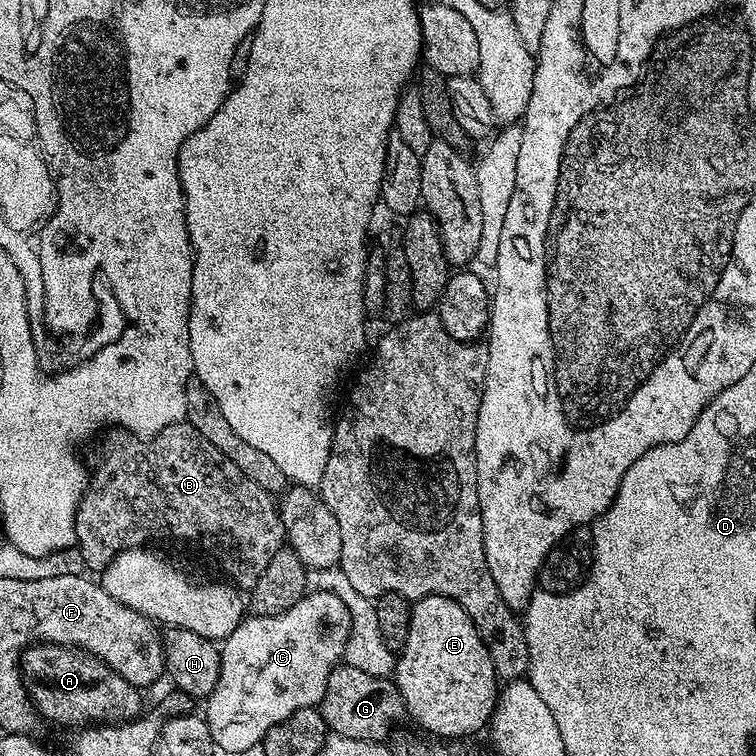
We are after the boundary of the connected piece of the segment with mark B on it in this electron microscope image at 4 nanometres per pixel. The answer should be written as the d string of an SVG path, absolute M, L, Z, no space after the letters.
M186 422L166 426L156 436L139 438L131 432L112 430L104 440L104 457L91 473L88 487L76 511L76 543L85 569L103 570L110 561L127 548L147 545L148 540L164 540L173 536L176 540L193 540L201 544L216 559L216 564L225 572L227 579L237 589L251 590L258 578L266 571L270 558L285 547L284 524L273 497L262 486L250 482L218 450L210 446L194 426Z

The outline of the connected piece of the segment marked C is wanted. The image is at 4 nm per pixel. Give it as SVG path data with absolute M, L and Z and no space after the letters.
M309 591L294 606L290 606L290 610L286 610L282 614L274 614L273 616L245 615L244 621L238 626L238 630L234 630L234 634L230 634L227 640L223 641L220 648L218 682L211 694L206 698L208 709L203 709L202 712L204 719L208 722L213 745L222 750L234 750L235 752L238 750L250 750L263 741L264 735L270 729L278 726L286 718L290 718L290 714L294 714L303 708L316 708L320 703L320 699L326 694L326 686L328 685L330 674L344 660L344 647L348 644L350 633L352 633L352 616L349 614L348 607L340 598L329 592Z

